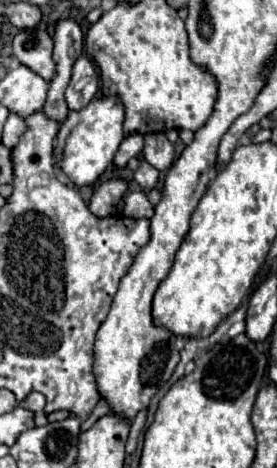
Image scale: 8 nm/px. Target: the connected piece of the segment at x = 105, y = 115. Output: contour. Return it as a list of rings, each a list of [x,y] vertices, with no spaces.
[[[116,94],[94,98],[82,110],[68,110],[66,122],[62,122],[56,144],[56,164],[58,168],[76,184],[90,186],[98,176],[112,164],[114,154],[124,140],[124,106]]]

